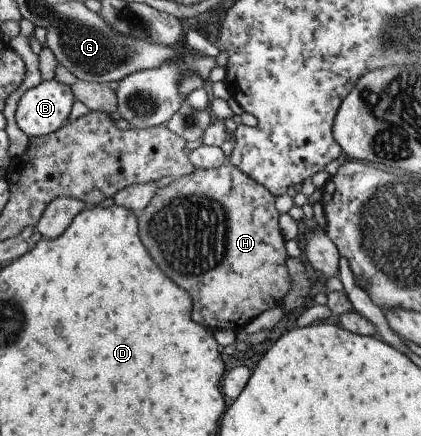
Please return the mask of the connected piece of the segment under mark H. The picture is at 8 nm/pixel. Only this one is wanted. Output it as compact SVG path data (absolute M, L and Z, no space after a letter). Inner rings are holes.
M224 163L214 169L194 169L158 188L147 206L137 213L138 235L158 269L192 297L192 321L211 331L230 329L236 333L262 311L280 305L289 290L285 240L274 208L274 198L265 187Z

